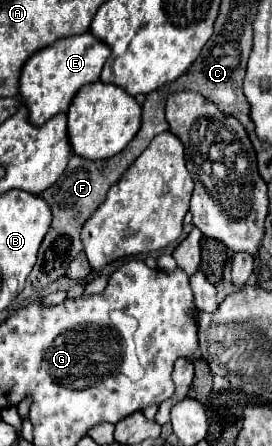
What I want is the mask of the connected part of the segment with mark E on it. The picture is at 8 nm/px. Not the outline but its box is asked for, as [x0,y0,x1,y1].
[19,33,111,125]

